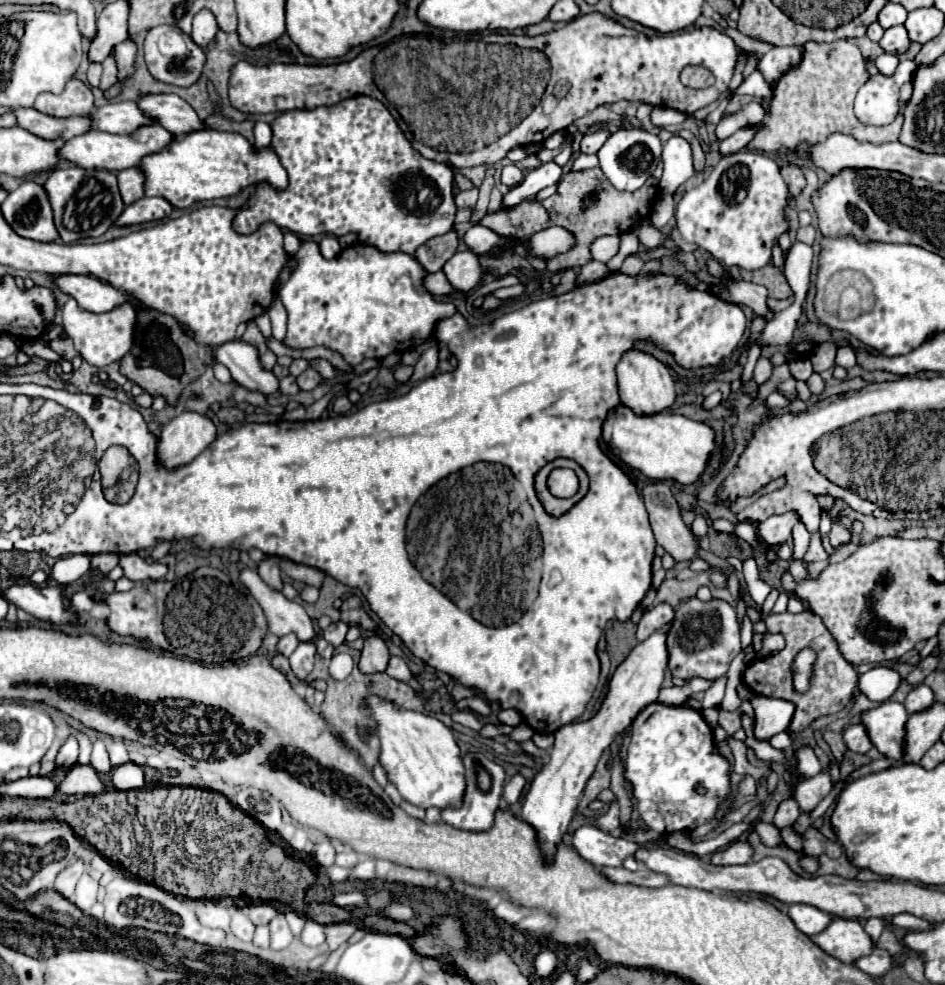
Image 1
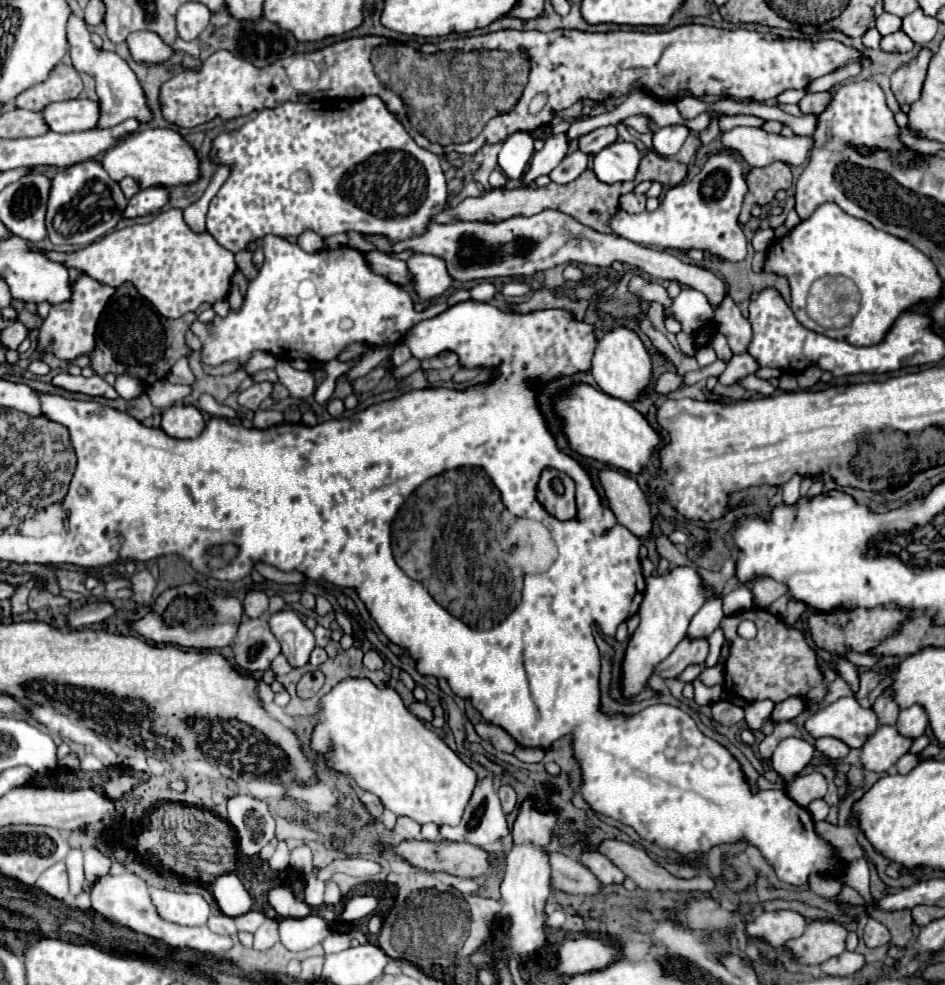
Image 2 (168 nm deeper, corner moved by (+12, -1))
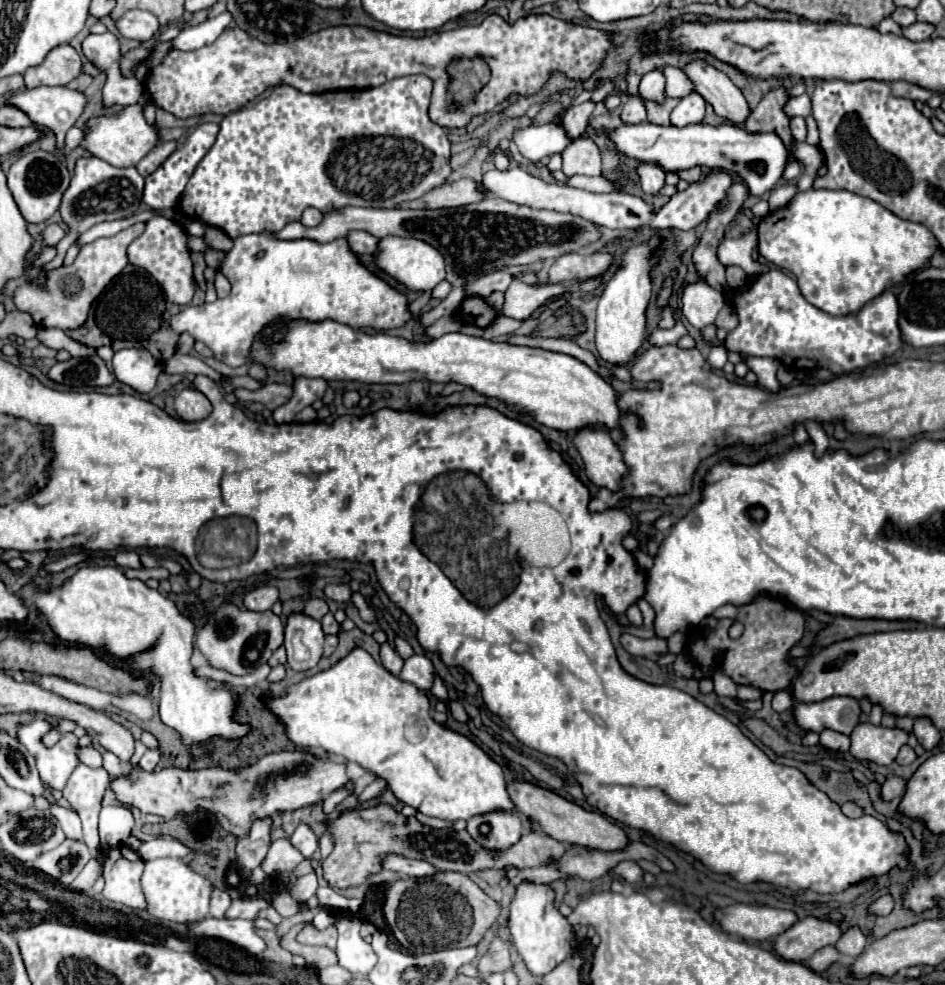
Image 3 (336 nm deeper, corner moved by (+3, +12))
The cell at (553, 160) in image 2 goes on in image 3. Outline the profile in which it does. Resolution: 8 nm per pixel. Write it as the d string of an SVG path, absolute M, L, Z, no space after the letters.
M584 102L584 104L580 104L580 106L572 106L568 112L566 112L566 116L564 116L564 120L562 120L562 128L566 130L566 136L570 138L570 140L574 140L574 138L580 138L584 132L586 132L586 126L588 126L588 120L590 120L590 114L592 114L592 110L594 110L594 102Z

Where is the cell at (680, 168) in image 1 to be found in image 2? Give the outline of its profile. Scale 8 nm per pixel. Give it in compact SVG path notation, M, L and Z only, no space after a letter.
M673 125L673 127L661 127L653 135L653 147L659 155L675 155L681 145L685 143L689 135L689 127L685 125Z

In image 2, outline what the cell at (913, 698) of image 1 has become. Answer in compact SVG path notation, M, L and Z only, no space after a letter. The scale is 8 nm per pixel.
M913 705L909 709L899 711L899 719L897 719L895 727L903 737L909 737L909 739L921 737L927 727L927 715L925 715L923 707Z

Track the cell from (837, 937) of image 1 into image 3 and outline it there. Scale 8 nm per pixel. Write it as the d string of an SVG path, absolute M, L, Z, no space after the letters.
M808 916L804 920L798 920L784 934L776 936L774 950L784 960L806 962L816 950L828 944L836 944L840 936L842 936L842 928L836 922Z

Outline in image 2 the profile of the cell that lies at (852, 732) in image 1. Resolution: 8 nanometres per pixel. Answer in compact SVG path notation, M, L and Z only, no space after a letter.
M821 737L815 741L815 749L829 759L843 759L849 753L849 747L835 737Z

